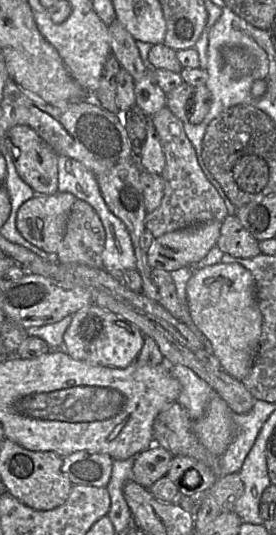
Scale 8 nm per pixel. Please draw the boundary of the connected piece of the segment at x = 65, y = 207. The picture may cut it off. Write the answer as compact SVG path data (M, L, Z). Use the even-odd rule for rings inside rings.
M69 192L35 195L19 207L16 228L32 245L47 253L56 254L76 200L77 198Z

